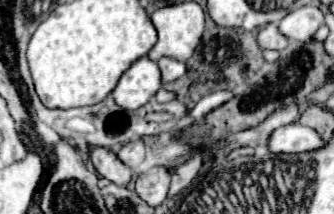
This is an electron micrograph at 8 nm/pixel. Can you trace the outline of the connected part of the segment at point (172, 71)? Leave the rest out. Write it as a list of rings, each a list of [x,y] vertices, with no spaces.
[[[160,58],[160,60],[158,60],[158,68],[160,68],[160,72],[162,72],[162,84],[174,82],[174,80],[178,80],[180,76],[186,74],[184,62],[176,62],[176,60],[172,60],[172,58]]]

